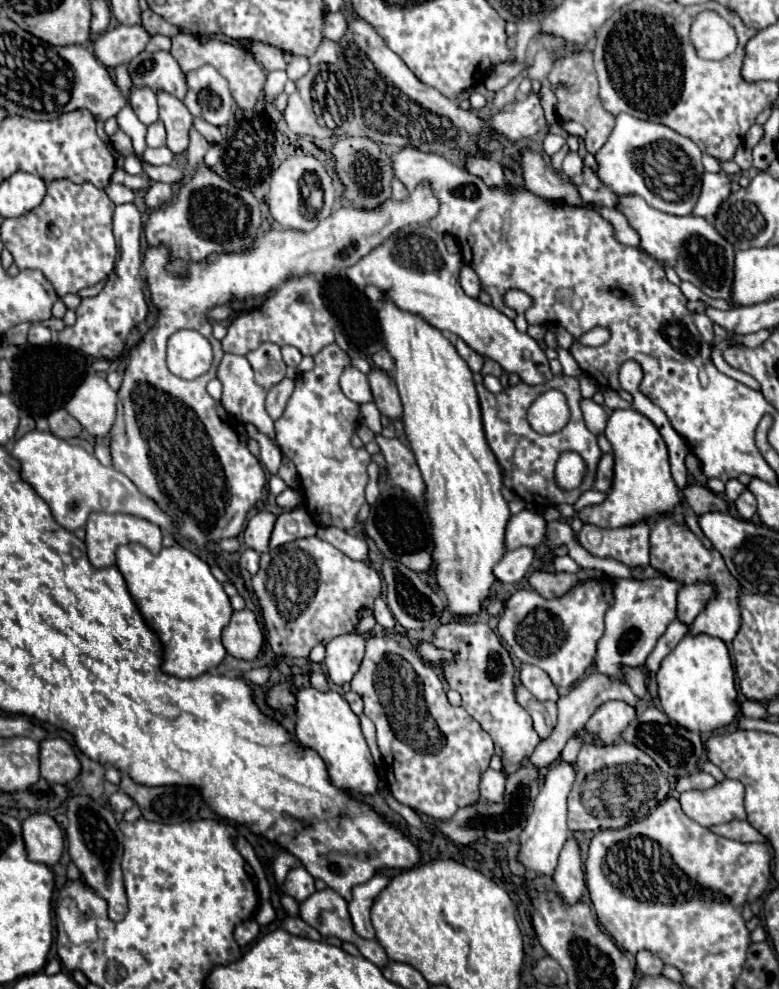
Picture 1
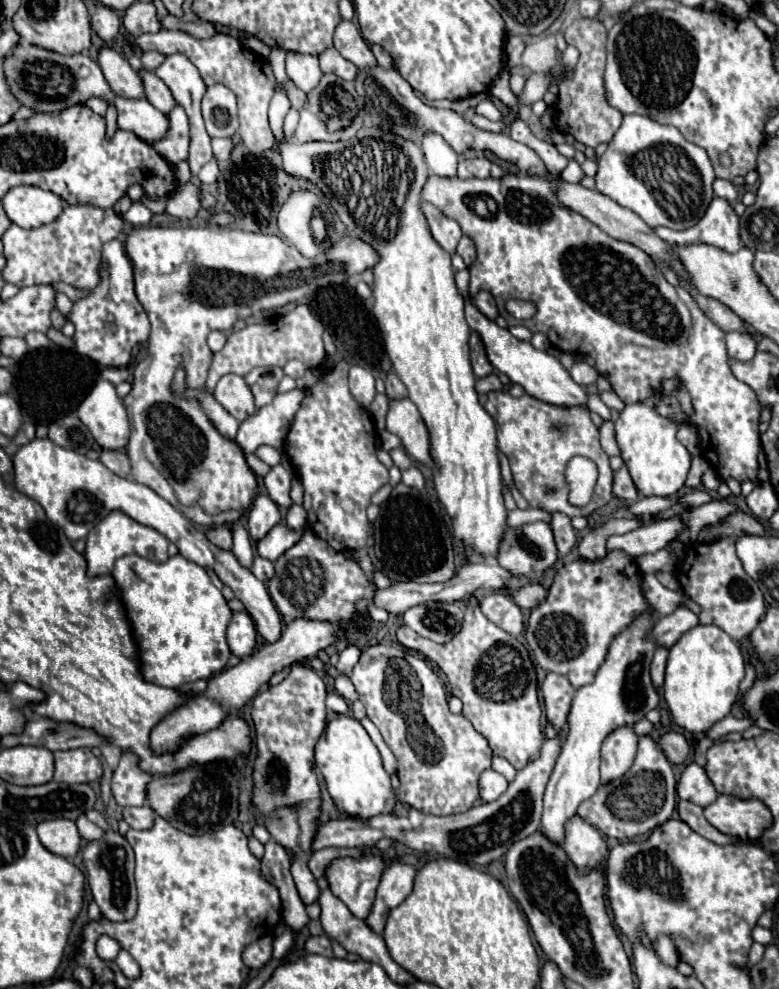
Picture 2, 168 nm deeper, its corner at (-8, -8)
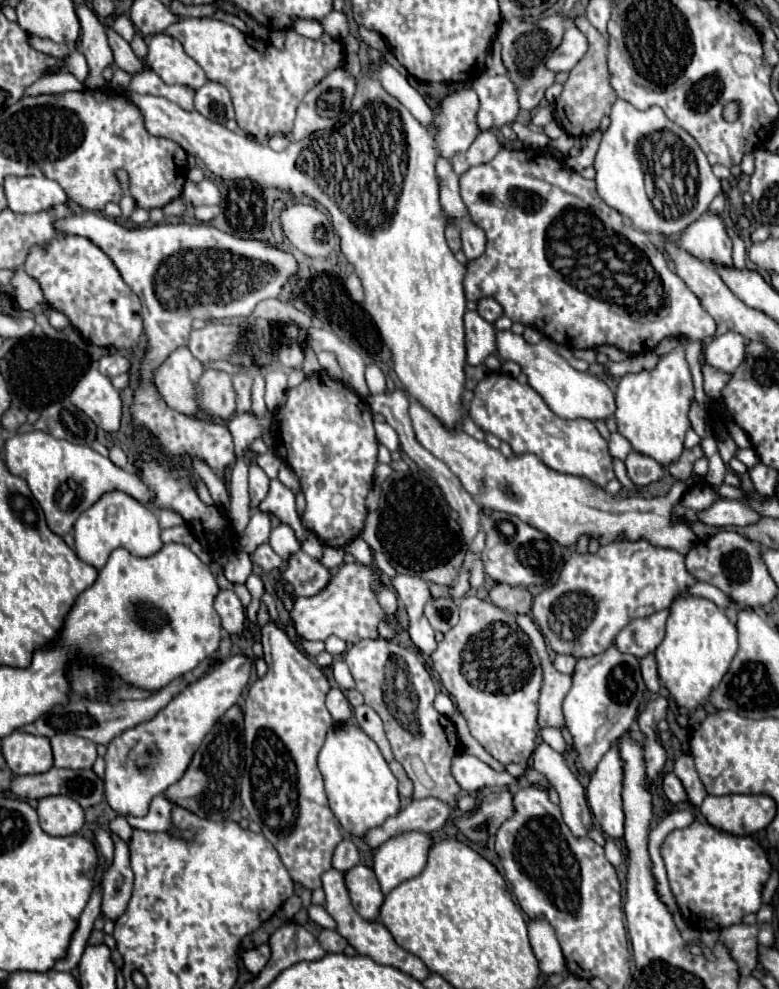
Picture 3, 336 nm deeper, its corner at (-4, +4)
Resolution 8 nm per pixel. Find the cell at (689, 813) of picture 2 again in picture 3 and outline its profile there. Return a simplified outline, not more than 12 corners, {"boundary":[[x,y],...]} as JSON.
{"boundary":[[674,773],[664,775],[662,789],[670,803],[686,805],[686,789]]}

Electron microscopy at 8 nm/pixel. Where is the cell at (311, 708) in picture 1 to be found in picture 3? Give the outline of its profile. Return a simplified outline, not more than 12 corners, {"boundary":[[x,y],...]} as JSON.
{"boundary":[[356,723],[318,755],[330,809],[360,837],[398,813],[398,781]]}

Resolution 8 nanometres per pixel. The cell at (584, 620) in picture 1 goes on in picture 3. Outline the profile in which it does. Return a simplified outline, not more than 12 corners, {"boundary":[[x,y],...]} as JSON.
{"boundary":[[672,549],[572,551],[534,597],[556,655],[604,653],[696,583]]}

